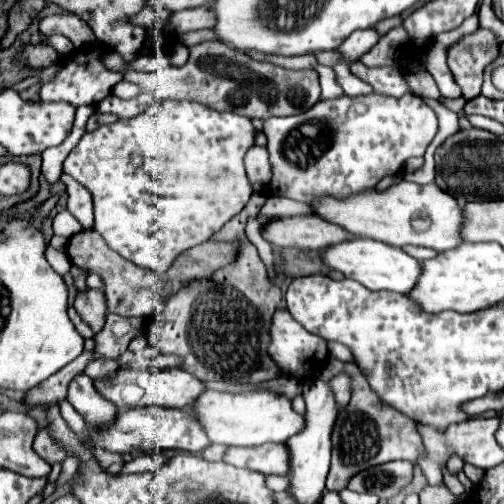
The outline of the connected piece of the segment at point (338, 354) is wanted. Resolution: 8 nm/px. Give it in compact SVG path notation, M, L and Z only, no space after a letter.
M328 342L328 352L330 356L342 360L342 362L352 362L352 356L350 356L350 350L338 342Z

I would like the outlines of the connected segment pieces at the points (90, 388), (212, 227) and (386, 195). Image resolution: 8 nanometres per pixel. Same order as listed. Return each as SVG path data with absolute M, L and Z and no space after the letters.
M84 372L82 376L74 378L74 384L70 384L66 400L84 416L84 420L92 428L102 428L110 424L118 412L118 408L110 400L102 398L96 392L92 380Z
M162 100L162 102L150 104L136 118L124 118L124 120L118 120L110 126L100 126L94 132L86 132L82 136L78 148L74 148L74 152L70 152L70 156L64 160L64 172L92 192L92 198L94 198L94 230L104 236L106 244L112 250L116 250L120 256L124 256L126 260L134 262L140 268L146 268L146 270L152 270L152 272L166 272L166 268L170 268L182 252L186 252L188 248L192 248L196 244L206 242L232 216L236 216L246 206L246 202L250 200L252 186L250 186L250 182L246 178L246 170L244 170L244 154L250 146L254 146L254 126L246 116L238 116L234 112L216 112L216 110L206 108L204 104L198 104L198 102Z
M402 180L386 190L366 188L366 192L358 192L358 196L346 196L346 200L322 196L322 200L314 200L310 208L312 214L318 214L326 222L334 222L346 228L350 234L358 238L372 238L396 248L414 244L434 248L436 252L444 252L456 248L462 242L462 212L458 208L458 202L450 194L442 192L436 184L420 186Z

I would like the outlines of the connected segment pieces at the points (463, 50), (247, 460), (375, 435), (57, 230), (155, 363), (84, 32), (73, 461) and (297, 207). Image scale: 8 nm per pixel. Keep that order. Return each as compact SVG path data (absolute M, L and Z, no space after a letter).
M478 28L472 34L462 36L456 44L452 44L448 48L448 68L454 74L454 80L458 82L458 86L462 88L462 96L466 100L472 100L480 94L480 86L482 86L482 70L496 60L496 56L500 54L500 42L494 38L494 32L488 32L484 28Z
M262 444L254 448L228 448L224 454L224 462L254 470L260 474L286 474L288 472L288 450L284 444Z
M358 370L354 374L350 372L350 376L352 376L350 404L346 412L340 410L338 420L334 422L332 428L332 464L326 482L326 488L332 492L344 490L350 478L366 468L378 466L382 462L392 462L392 460L416 462L416 458L422 456L424 452L424 444L422 438L418 436L416 422L410 420L406 414L382 404L374 394L374 390L370 390L366 378Z
M68 210L58 212L58 214L54 216L52 224L54 224L54 234L64 236L64 238L72 238L74 234L78 234L78 232L84 230L82 224L80 224L80 222L78 222L78 220L68 212Z
M158 354L154 360L148 360L148 368L180 368L182 358L180 356L166 356Z
M54 14L54 16L42 18L40 20L40 32L44 36L62 34L62 36L70 38L76 48L82 48L84 44L96 42L96 36L90 30L90 26L74 14Z
M68 456L68 458L62 462L62 472L60 472L58 480L56 480L56 488L64 486L64 484L66 484L74 474L76 474L76 470L78 470L78 458Z
M271 195L267 198L266 204L262 206L262 212L258 216L266 216L268 220L272 218L282 218L282 216L294 216L294 214L308 214L310 208L302 202L294 202L288 198Z

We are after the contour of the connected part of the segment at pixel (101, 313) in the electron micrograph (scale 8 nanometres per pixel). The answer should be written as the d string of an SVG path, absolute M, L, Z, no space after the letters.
M80 290L74 298L74 308L80 314L80 318L94 330L100 332L104 326L104 316L106 316L106 298L102 290Z

